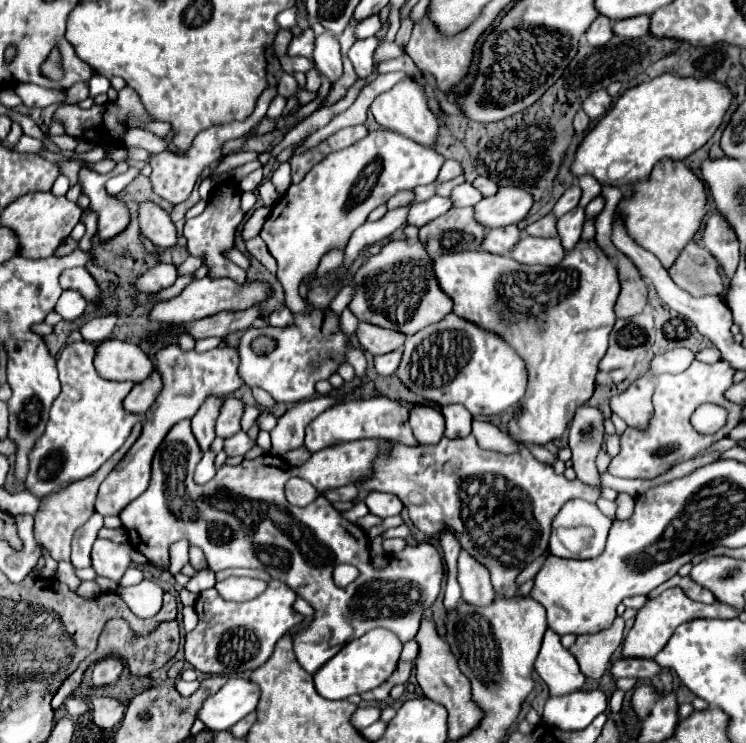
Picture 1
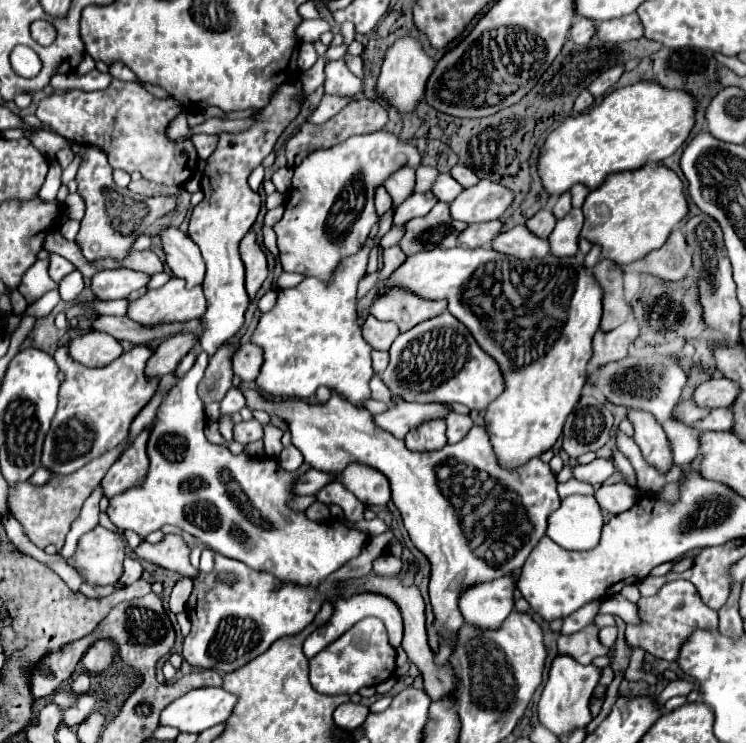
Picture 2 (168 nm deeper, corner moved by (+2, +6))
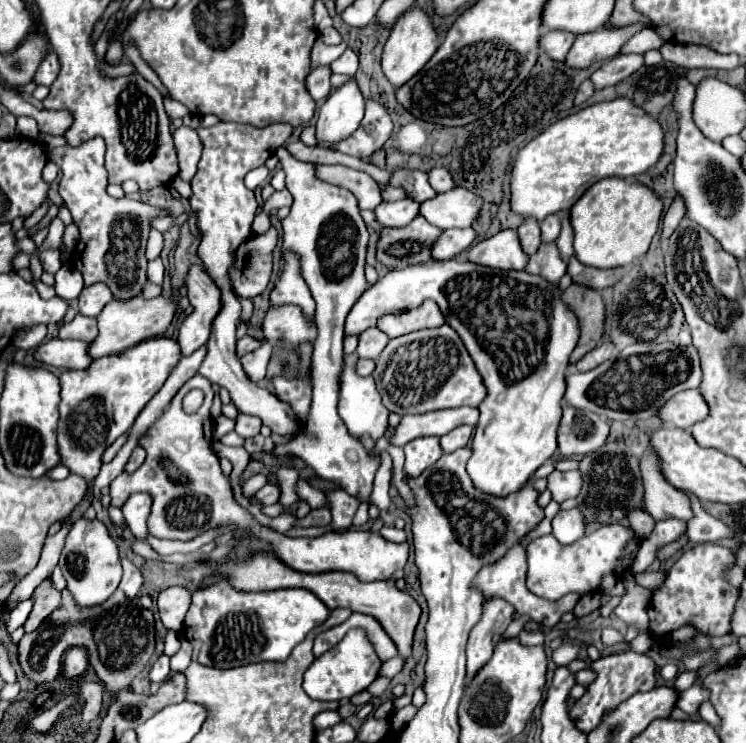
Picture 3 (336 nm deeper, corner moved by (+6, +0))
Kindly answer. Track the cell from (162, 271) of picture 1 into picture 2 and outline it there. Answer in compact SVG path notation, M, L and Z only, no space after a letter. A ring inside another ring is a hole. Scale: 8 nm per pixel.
M116 268L116 270L102 270L92 276L90 290L98 300L116 300L128 298L130 292L146 288L148 274L136 272L130 268Z

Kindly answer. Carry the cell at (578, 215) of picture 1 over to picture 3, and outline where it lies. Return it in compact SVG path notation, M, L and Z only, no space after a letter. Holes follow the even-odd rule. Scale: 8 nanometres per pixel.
M550 242L550 244L542 244L538 248L538 252L530 256L530 262L526 266L526 272L542 274L542 276L546 276L546 280L558 282L566 274L566 268L568 266L562 260L556 242Z

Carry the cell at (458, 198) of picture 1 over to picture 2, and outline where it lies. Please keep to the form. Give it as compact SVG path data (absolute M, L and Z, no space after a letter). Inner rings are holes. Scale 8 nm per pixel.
M438 174L438 178L432 184L432 194L442 202L452 202L464 188L450 176L450 174Z

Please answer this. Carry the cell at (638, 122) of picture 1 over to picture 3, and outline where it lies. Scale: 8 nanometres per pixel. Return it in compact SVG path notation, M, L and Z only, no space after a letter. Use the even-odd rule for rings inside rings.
M616 98L610 102L592 104L572 116L554 122L546 132L530 140L518 152L510 182L512 210L526 218L534 216L538 220L544 220L548 214L572 208L592 184L596 184L606 176L628 178L646 172L650 166L658 162L662 152L664 152L664 128L660 126L658 118L650 116L644 108L632 104L628 98Z

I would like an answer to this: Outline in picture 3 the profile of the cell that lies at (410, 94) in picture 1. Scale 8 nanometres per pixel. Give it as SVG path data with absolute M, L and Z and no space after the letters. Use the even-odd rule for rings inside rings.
M410 8L396 22L396 26L392 28L392 34L384 46L384 52L382 52L384 76L396 86L404 86L412 76L416 76L424 68L424 64L432 58L432 54L436 50L438 50L438 34L434 32L430 18L422 10Z

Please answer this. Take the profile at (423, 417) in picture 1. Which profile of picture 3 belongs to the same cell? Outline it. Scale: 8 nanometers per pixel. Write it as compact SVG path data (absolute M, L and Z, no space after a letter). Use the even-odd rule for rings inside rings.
M434 436L428 438L416 438L404 446L406 464L404 472L408 476L418 476L422 470L426 470L430 464L434 464L444 452L440 446L440 440Z

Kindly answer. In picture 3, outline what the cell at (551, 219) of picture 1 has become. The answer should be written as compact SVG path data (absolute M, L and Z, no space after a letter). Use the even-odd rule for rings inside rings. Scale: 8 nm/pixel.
M526 218L524 224L518 228L518 236L522 242L522 248L528 254L534 254L538 250L538 246L542 244L542 236L540 236L540 222L536 218Z

